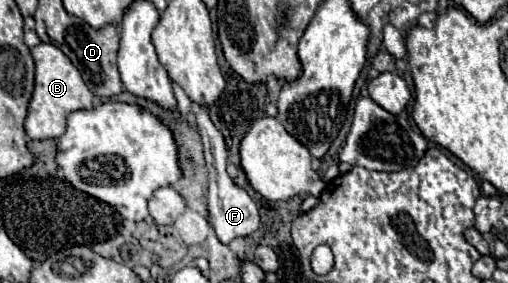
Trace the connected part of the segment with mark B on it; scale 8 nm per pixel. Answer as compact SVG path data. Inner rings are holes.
M42 42L32 48L32 58L36 64L36 82L34 82L32 100L28 104L28 116L24 122L26 136L30 140L60 138L66 130L66 116L76 110L90 110L94 96L86 88L74 64L56 46Z

